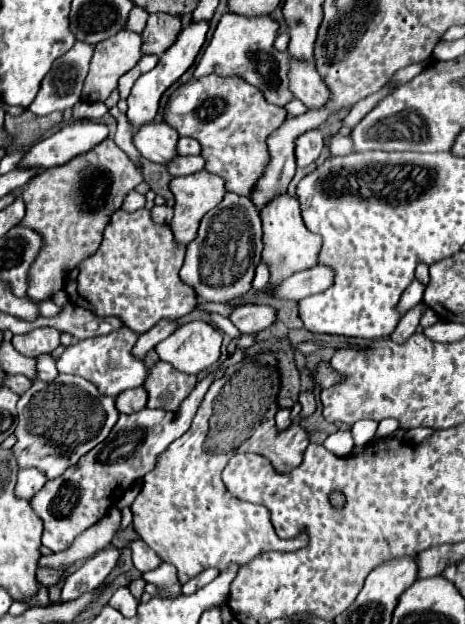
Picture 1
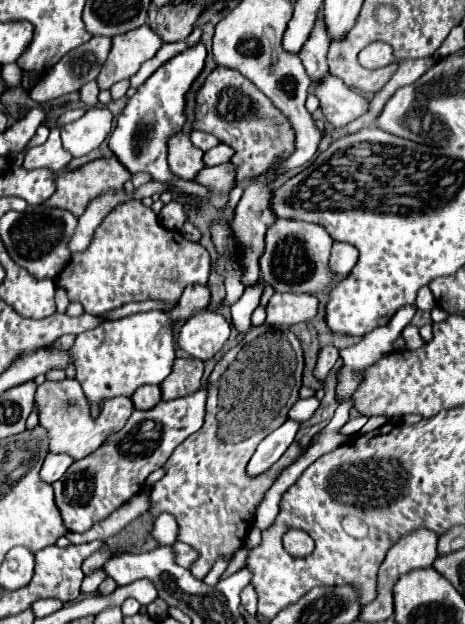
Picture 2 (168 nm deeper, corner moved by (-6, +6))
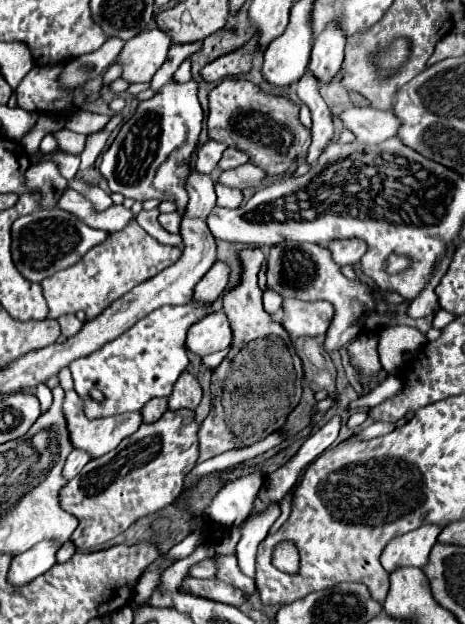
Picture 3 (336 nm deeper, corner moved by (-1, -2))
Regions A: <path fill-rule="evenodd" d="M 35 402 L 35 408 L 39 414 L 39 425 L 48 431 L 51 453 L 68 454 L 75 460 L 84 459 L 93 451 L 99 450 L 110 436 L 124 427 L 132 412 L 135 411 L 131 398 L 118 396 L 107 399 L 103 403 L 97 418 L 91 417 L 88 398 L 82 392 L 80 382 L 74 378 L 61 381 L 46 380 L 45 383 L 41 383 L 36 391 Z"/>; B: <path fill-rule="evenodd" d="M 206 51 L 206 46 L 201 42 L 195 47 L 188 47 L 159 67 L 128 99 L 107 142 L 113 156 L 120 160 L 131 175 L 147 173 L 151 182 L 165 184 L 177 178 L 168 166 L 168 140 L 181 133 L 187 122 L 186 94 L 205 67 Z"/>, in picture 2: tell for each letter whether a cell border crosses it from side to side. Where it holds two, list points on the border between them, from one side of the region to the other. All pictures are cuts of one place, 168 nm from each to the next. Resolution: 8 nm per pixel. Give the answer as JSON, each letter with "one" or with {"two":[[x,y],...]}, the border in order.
{"A":"one","B":"one"}

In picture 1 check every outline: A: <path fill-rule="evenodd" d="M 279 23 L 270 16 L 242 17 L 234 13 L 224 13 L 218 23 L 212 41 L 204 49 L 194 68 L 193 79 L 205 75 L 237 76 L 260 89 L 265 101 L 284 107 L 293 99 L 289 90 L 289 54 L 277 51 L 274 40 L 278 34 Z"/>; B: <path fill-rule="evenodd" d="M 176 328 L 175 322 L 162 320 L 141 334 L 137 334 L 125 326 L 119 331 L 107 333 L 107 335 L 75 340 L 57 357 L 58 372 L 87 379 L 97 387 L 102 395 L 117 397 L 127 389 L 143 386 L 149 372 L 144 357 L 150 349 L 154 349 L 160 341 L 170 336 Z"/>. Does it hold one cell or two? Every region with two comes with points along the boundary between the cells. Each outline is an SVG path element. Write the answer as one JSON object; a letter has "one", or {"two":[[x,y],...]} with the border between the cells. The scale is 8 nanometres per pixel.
{"A":"one","B":{"two":[[138,334],[130,349],[130,353],[134,357],[143,360]]}}

